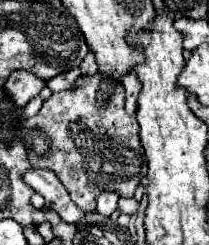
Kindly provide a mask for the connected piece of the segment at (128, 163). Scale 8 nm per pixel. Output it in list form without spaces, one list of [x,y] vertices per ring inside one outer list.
[[[102,75],[80,77],[72,89],[52,93],[52,99],[44,101],[38,115],[21,122],[22,127],[40,131],[48,138],[50,152],[38,157],[24,142],[28,159],[33,168],[52,169],[70,191],[72,201],[86,213],[96,209],[96,199],[104,191],[114,191],[120,197],[134,197],[136,187],[142,183],[142,145],[138,139],[138,123],[124,113],[124,87],[112,83],[114,91],[100,105],[98,91],[104,83]]]

